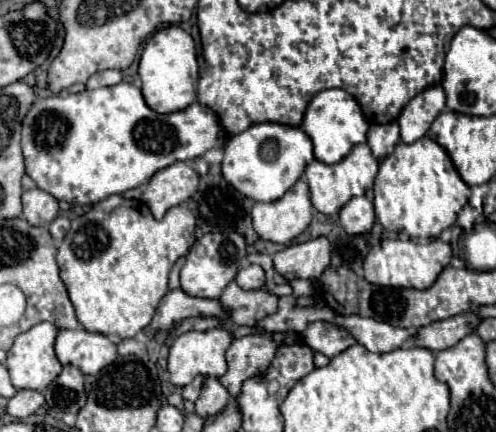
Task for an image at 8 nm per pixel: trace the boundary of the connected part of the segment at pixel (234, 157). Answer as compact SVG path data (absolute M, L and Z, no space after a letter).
M257 123L227 141L221 167L227 183L241 195L253 201L271 203L281 199L295 185L309 161L313 161L313 145L303 129L279 123Z

